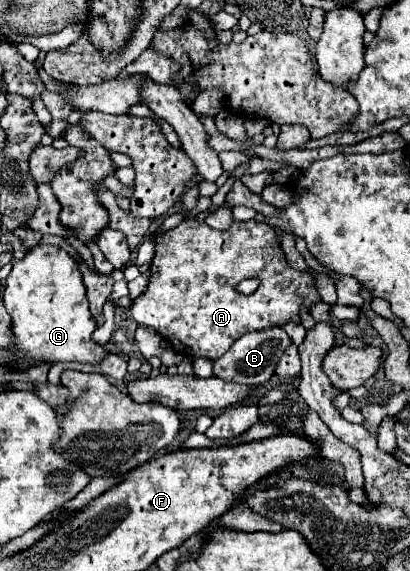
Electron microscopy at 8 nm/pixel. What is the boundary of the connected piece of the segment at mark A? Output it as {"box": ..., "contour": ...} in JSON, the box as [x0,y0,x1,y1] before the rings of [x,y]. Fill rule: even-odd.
{"box":[129,217,317,359],"contour":[[[195,217],[183,219],[177,227],[157,237],[155,257],[151,263],[149,285],[143,295],[139,295],[129,313],[139,325],[149,325],[159,331],[159,335],[181,355],[185,357],[207,357],[219,359],[229,351],[229,347],[245,333],[259,331],[269,325],[285,325],[287,321],[299,321],[299,305],[317,303],[317,287],[309,273],[295,271],[287,265],[285,253],[279,245],[275,231],[257,221],[233,221],[233,225],[225,231],[211,229],[203,221]],[[247,277],[257,277],[261,281],[259,289],[245,297],[235,291],[235,285]]]}

